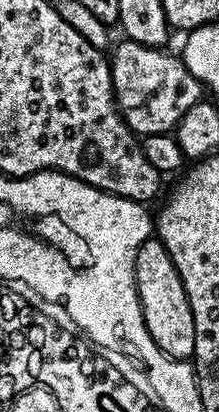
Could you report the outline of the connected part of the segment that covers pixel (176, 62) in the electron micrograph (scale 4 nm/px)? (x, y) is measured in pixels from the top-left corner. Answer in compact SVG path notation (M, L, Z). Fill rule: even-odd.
M121 39L121 42L116 45L117 42L111 49L109 70L113 80L113 99L117 102L117 109L125 121L125 125L142 138L156 133L172 134L176 130L177 124L183 119L183 115L187 115L187 111L191 111L191 107L195 107L195 103L202 100L202 85L195 79L195 75L191 75L191 71L187 71L185 62L176 52L165 53L169 51L164 48L152 49L143 43L135 43L128 39Z

